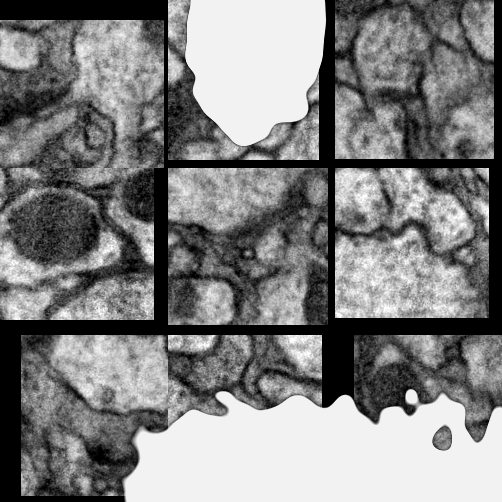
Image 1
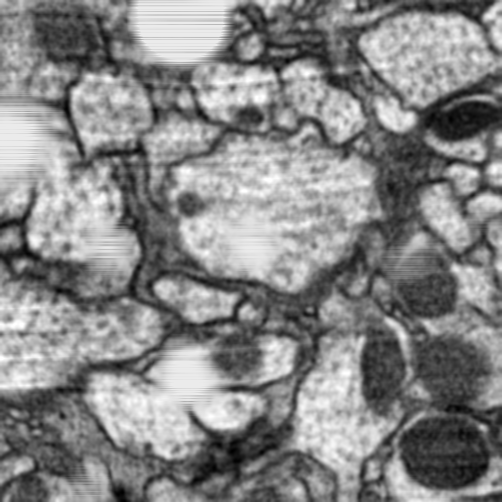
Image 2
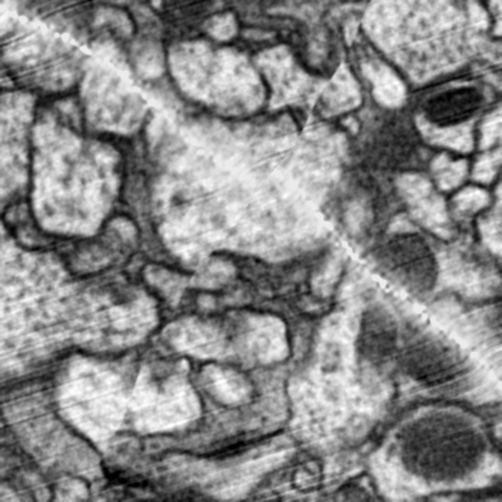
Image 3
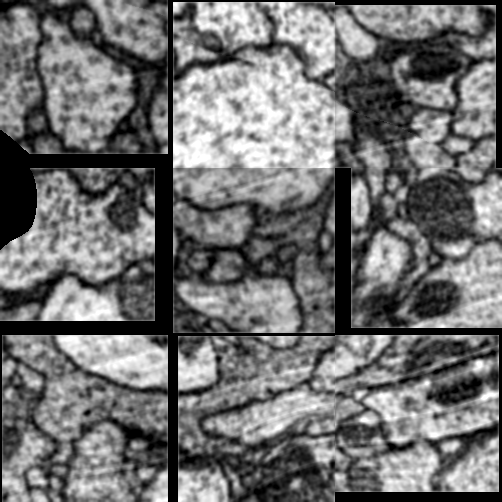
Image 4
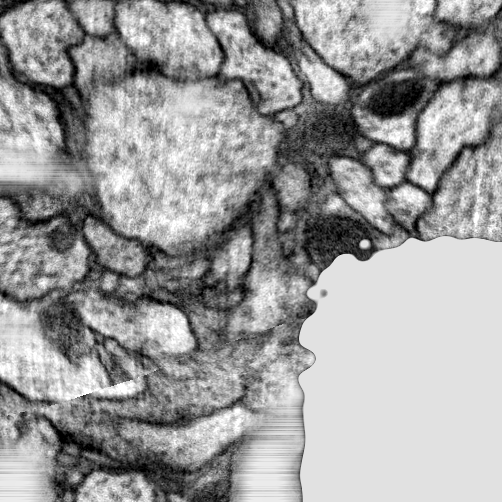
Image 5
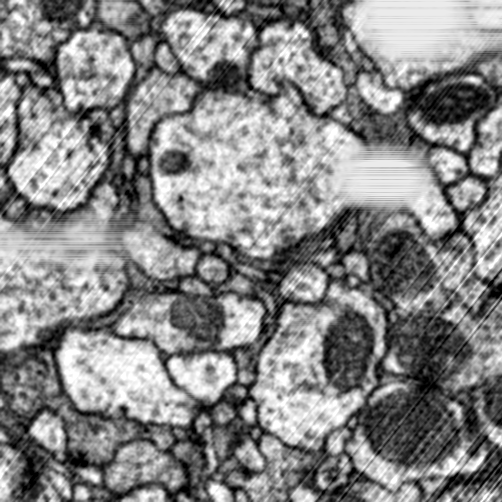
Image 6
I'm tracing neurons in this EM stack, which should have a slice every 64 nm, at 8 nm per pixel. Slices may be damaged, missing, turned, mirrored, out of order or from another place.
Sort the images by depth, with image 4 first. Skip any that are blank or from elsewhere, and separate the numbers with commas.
4, 5, 3, 1, 2, 6

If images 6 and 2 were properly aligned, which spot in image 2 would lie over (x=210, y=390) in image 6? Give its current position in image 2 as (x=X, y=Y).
(x=235, y=426)

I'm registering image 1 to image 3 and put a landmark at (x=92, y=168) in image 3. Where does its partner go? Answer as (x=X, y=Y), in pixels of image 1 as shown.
(x=373, y=124)

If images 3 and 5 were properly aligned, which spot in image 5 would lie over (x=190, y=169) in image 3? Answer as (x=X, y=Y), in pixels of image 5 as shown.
(x=124, y=125)

